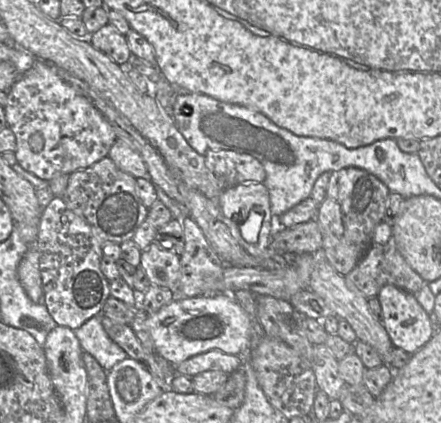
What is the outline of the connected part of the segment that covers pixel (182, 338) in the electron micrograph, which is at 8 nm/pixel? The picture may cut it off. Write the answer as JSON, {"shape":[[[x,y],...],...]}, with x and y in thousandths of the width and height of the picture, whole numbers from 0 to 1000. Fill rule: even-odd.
{"shape":[[[490,695],[395,709],[356,738],[338,740],[329,759],[354,837],[401,865],[415,853],[478,827],[499,827],[558,846],[567,827],[571,747],[524,695]]]}

